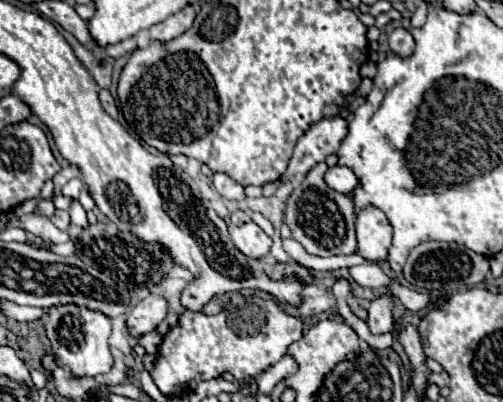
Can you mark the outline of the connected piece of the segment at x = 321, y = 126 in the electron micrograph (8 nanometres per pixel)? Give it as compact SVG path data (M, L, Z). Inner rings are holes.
M343 116L323 118L315 122L297 142L287 172L281 176L289 182L295 174L307 174L317 162L339 150L339 144L347 136L347 120Z

